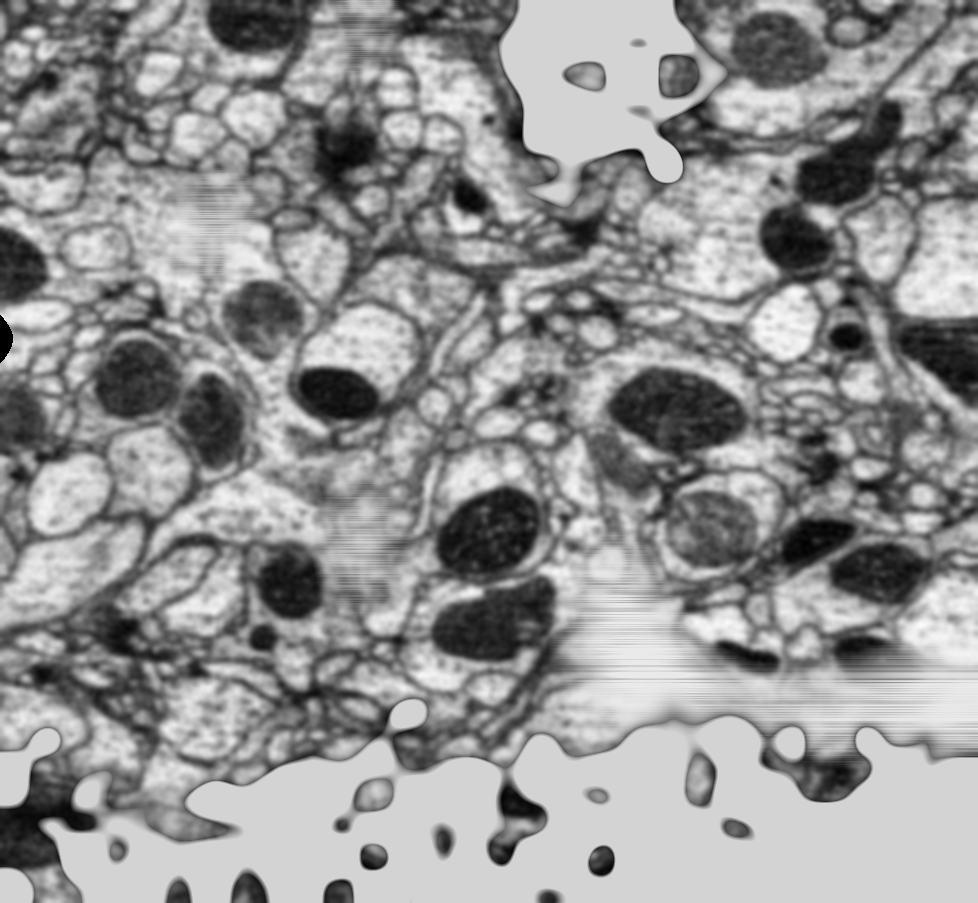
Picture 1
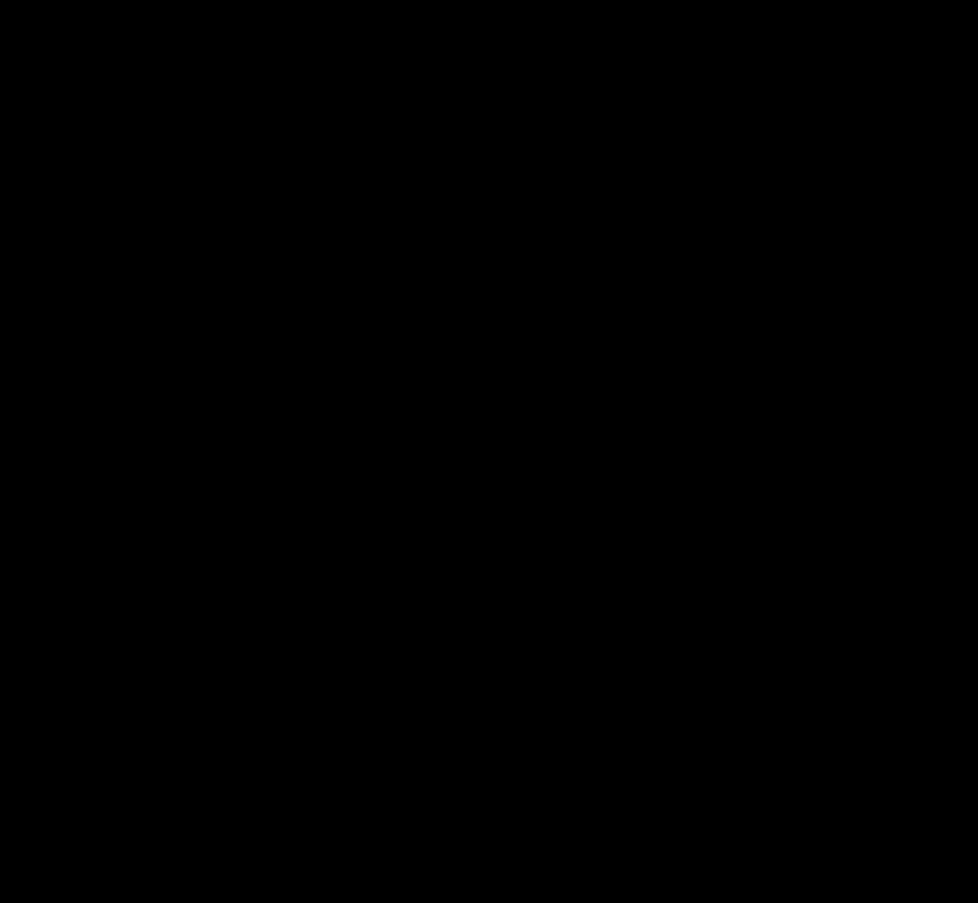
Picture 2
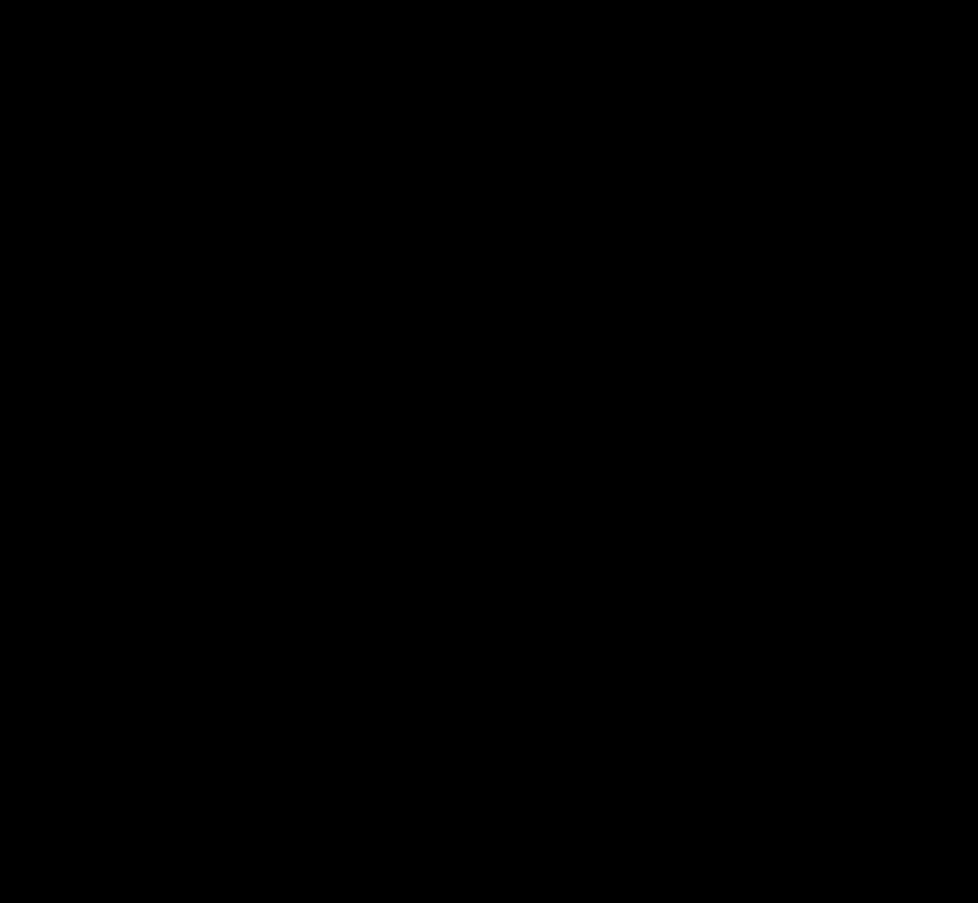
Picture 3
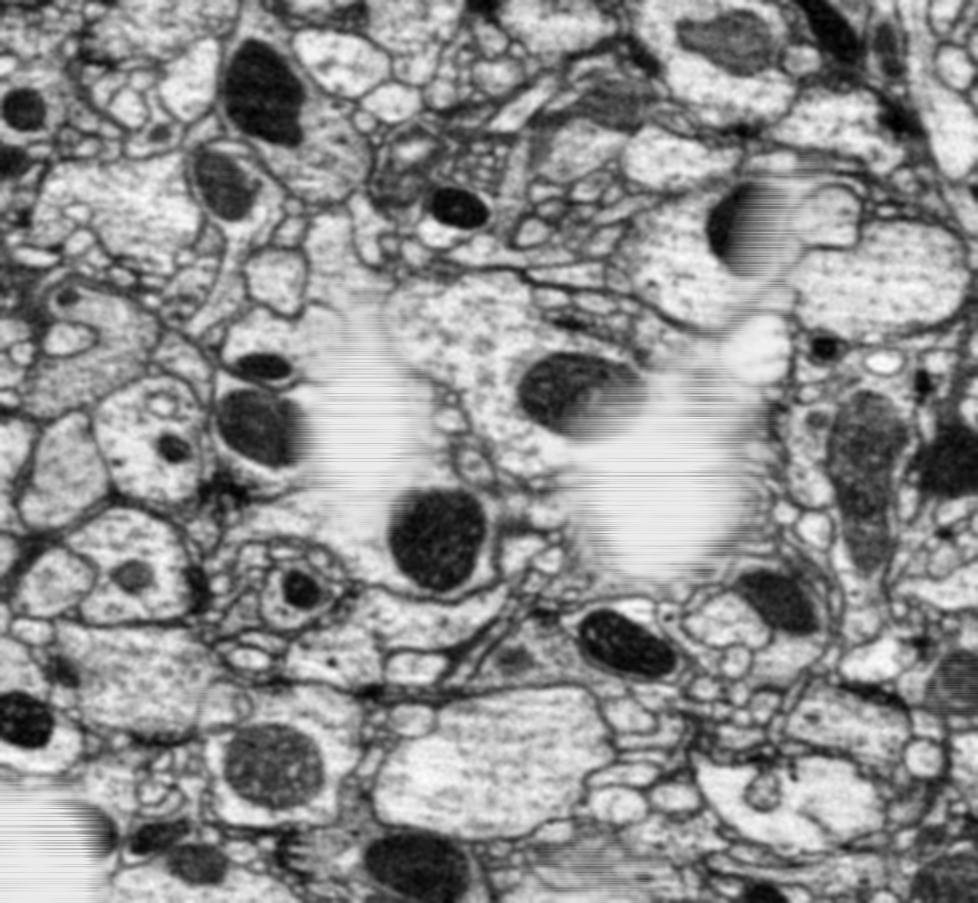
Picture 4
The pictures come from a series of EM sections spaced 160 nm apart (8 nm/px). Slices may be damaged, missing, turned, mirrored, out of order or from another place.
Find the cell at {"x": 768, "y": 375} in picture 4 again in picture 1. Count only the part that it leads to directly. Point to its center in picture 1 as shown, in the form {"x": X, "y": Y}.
{"x": 784, "y": 328}

